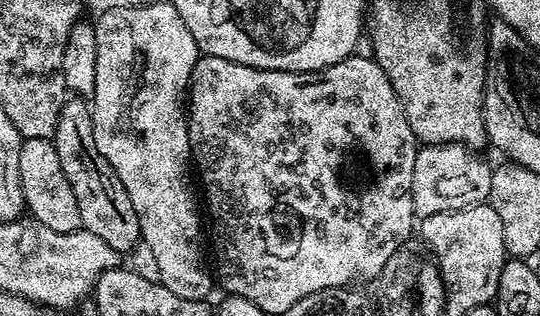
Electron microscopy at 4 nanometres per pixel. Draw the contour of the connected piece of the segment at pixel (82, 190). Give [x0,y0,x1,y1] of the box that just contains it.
[51,100,141,255]

